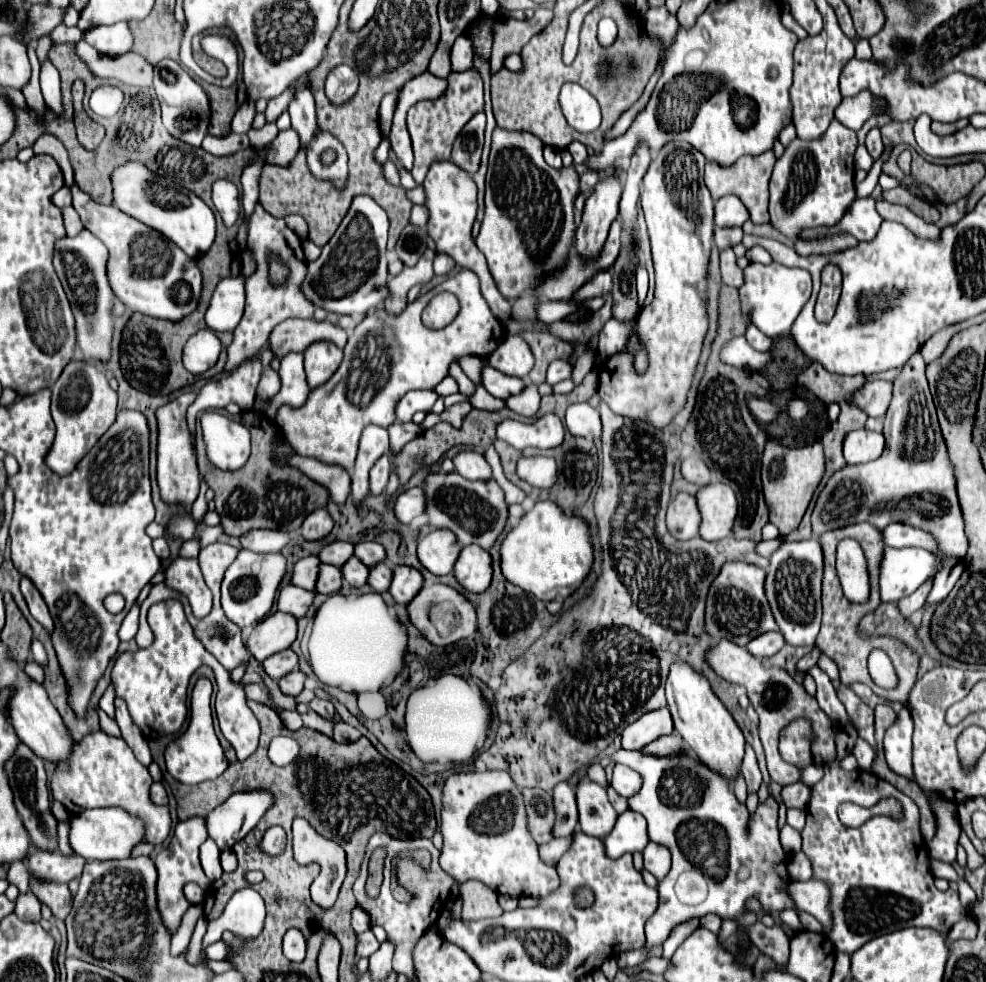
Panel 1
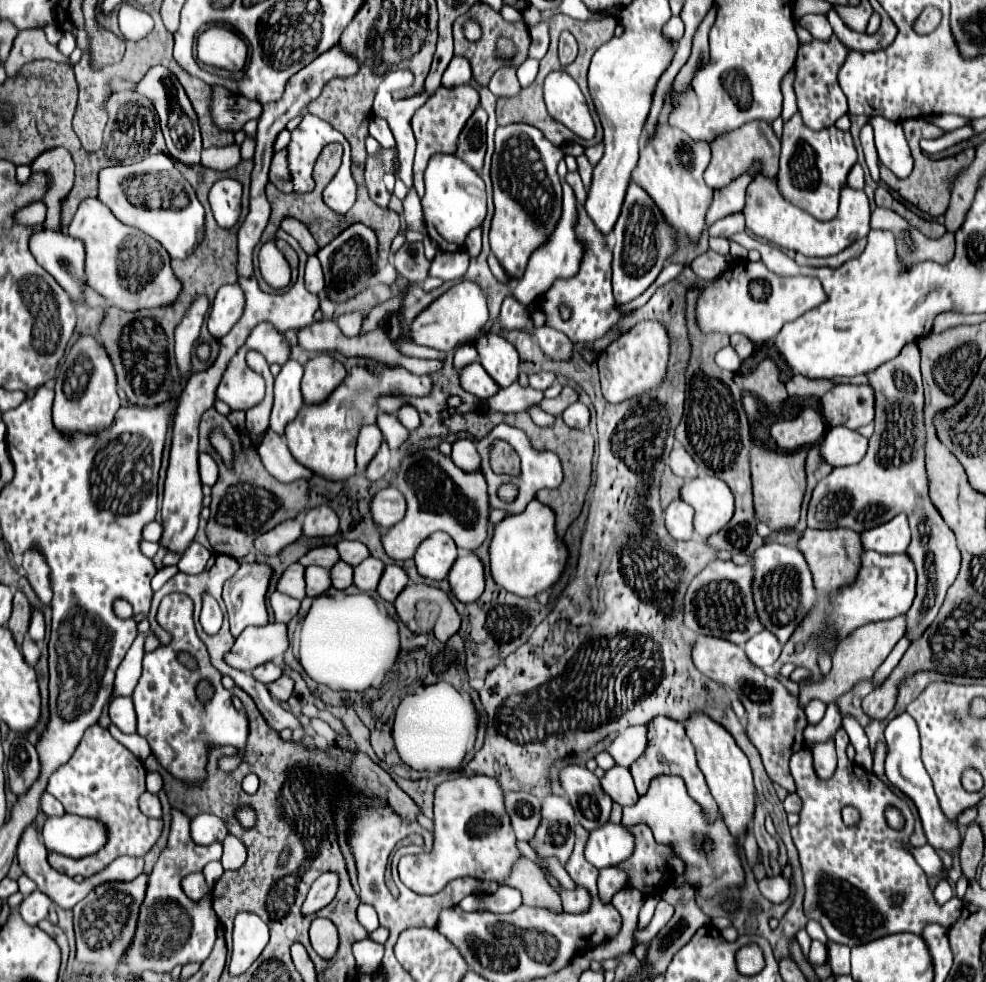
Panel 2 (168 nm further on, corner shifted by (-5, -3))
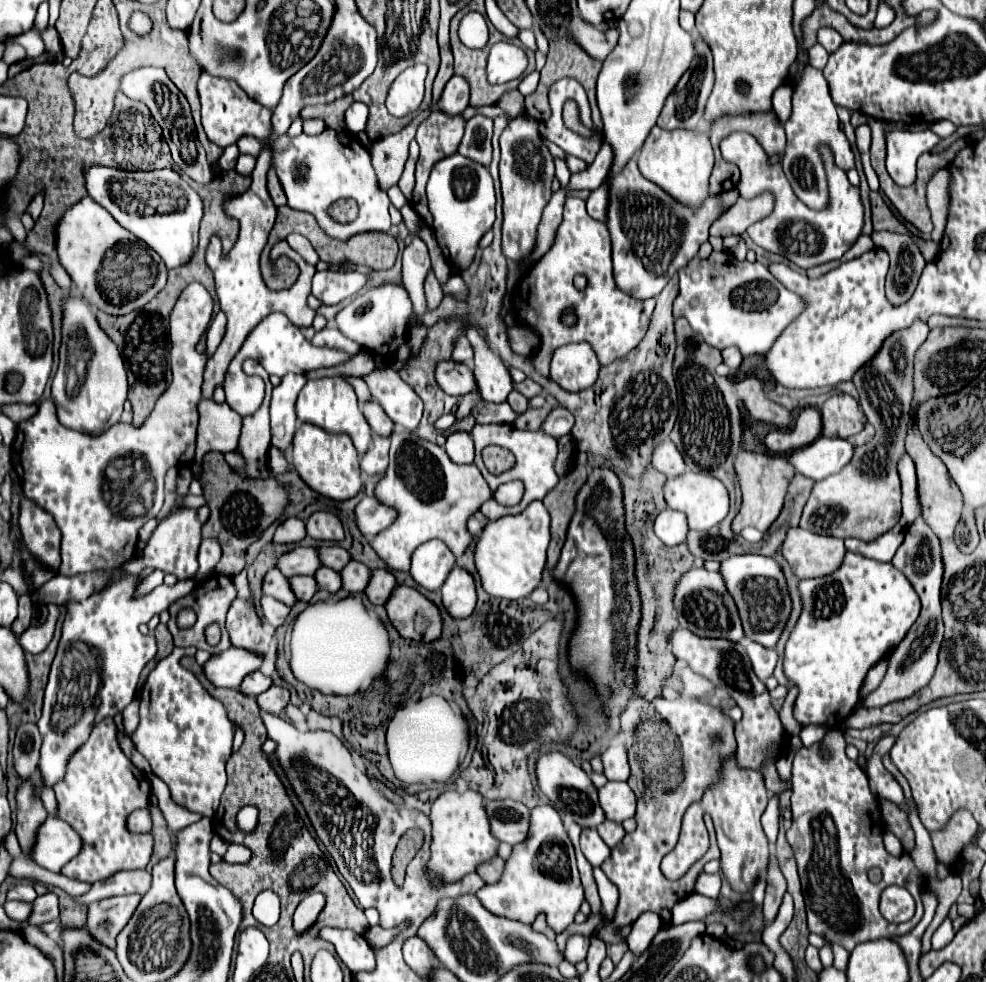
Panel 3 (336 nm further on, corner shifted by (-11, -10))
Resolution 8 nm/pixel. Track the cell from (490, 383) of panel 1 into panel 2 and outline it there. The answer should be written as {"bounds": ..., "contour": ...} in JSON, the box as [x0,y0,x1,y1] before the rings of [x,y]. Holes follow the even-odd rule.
{"bounds":[459,361,499,401],"contour":[[[477,361],[465,365],[465,367],[459,371],[459,385],[461,385],[467,393],[475,395],[475,397],[481,399],[481,401],[489,399],[491,395],[495,395],[495,393],[499,391],[497,383],[493,383],[493,379],[485,373],[485,369],[483,369]]]}

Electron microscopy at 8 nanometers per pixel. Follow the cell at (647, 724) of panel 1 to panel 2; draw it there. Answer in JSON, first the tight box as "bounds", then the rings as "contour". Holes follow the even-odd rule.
{"bounds":[605,725,647,767],"contour":[[[637,725],[619,733],[605,751],[613,757],[617,765],[629,767],[645,751],[645,745],[647,745],[647,725]]]}

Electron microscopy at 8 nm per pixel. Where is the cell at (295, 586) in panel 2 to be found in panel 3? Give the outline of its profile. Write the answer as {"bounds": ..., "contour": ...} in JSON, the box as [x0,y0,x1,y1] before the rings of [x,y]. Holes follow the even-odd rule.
{"bounds":[263,568,297,606],"contour":[[[277,568],[267,572],[267,576],[263,580],[263,594],[273,596],[273,598],[277,598],[279,602],[283,602],[287,606],[293,606],[297,602],[295,592],[291,590],[291,584],[289,584],[289,578],[283,576]]]}

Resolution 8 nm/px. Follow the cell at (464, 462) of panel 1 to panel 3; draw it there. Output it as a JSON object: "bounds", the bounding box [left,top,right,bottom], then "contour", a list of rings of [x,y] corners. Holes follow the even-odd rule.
{"bounds":[445,432,475,464],"contour":[[[455,432],[455,434],[447,436],[445,450],[455,464],[473,464],[475,446],[467,432]]]}

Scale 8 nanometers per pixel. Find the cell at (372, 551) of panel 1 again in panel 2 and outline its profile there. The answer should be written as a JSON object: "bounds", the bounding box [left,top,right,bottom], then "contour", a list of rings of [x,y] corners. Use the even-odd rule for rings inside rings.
{"bounds":[335,541,369,567],"contour":[[[339,541],[335,549],[339,553],[339,559],[351,567],[359,565],[365,557],[369,557],[369,551],[365,549],[365,545],[361,545],[361,541]]]}

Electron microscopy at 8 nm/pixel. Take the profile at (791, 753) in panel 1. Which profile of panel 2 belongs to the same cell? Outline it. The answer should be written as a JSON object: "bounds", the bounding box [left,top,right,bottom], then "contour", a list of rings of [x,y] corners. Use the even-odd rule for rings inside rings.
{"bounds":[791,729,963,947],"contour":[[[839,729],[839,765],[831,779],[817,777],[809,749],[801,749],[791,757],[791,775],[797,785],[797,795],[803,803],[799,811],[799,823],[791,827],[791,837],[799,851],[803,869],[803,907],[807,919],[819,921],[831,941],[847,947],[869,943],[891,933],[921,933],[929,921],[949,929],[959,919],[963,903],[953,897],[943,907],[939,907],[927,885],[927,875],[905,849],[905,845],[909,845],[909,835],[913,833],[913,811],[873,773],[847,759],[847,743],[849,737],[845,729]],[[847,805],[859,811],[857,825],[849,827],[841,821],[841,809]],[[891,805],[895,805],[905,817],[903,829],[893,829],[887,825],[883,813]],[[895,893],[905,895],[905,901],[897,907],[891,905],[891,895]]]}

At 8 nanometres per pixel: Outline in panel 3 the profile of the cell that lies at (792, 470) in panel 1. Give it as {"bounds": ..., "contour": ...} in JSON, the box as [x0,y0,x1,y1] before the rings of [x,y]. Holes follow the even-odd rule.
{"bounds":[733,451,795,534],"contour":[[[742,451],[735,460],[735,470],[743,490],[743,504],[739,516],[733,520],[733,532],[739,534],[747,526],[755,526],[761,532],[767,532],[783,510],[789,482],[795,476],[793,466],[783,455]]]}

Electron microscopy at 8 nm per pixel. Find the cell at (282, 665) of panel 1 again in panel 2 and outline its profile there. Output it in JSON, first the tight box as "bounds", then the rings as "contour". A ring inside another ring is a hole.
{"bounds":[251,663,283,685],"contour":[[[265,663],[265,665],[259,665],[257,669],[253,669],[251,675],[257,677],[257,681],[269,685],[271,681],[279,679],[283,673],[281,673],[281,667],[277,667],[277,665],[273,665],[273,663]]]}

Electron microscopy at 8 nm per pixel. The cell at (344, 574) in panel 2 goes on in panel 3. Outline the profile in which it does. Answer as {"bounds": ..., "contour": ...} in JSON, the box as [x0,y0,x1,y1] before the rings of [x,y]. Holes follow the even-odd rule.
{"bounds":[315,566,343,594],"contour":[[[327,566],[319,568],[319,572],[315,574],[315,580],[317,580],[319,588],[325,588],[325,590],[329,590],[331,594],[339,592],[339,590],[341,590],[341,586],[343,586],[343,582],[341,582],[341,574],[339,574],[337,570],[331,570],[331,568],[327,568]]]}

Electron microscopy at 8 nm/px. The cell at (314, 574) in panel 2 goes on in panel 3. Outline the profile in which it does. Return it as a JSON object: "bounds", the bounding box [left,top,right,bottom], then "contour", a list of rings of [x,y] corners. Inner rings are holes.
{"bounds":[291,576,319,602],"contour":[[[293,576],[291,578],[291,588],[295,590],[295,596],[301,602],[309,602],[313,598],[313,594],[319,590],[313,576]]]}

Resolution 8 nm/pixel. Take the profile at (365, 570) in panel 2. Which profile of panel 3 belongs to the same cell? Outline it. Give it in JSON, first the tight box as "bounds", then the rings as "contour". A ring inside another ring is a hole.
{"bounds":[341,562,371,592],"contour":[[[351,562],[347,568],[341,570],[343,576],[343,588],[349,592],[363,592],[371,580],[371,568],[367,568],[361,562]]]}

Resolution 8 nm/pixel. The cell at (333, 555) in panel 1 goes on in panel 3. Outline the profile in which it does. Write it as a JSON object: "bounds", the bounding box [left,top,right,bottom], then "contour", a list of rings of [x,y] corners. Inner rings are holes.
{"bounds":[277,548,321,576],"contour":[[[295,548],[289,554],[281,556],[277,560],[277,568],[287,576],[299,576],[299,574],[309,574],[313,576],[321,568],[321,558],[315,548]]]}

